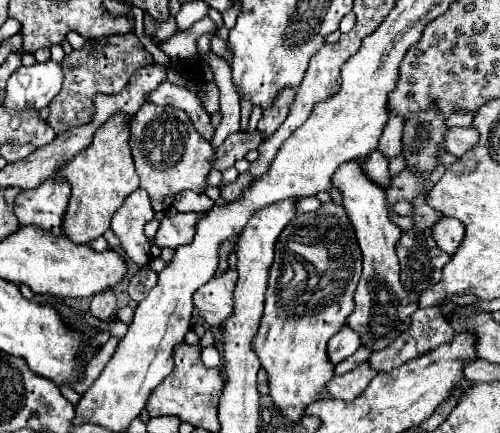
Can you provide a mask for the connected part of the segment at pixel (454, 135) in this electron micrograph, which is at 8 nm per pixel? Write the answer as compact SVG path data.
M472 126L470 128L450 128L444 136L446 152L454 154L456 158L460 158L476 142L478 142L478 134L476 134L476 130L472 130Z

